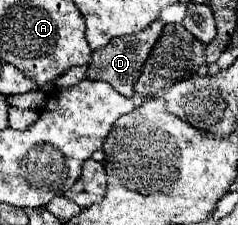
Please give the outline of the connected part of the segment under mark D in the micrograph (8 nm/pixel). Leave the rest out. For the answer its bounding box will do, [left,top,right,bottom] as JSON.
[87,19,163,97]

